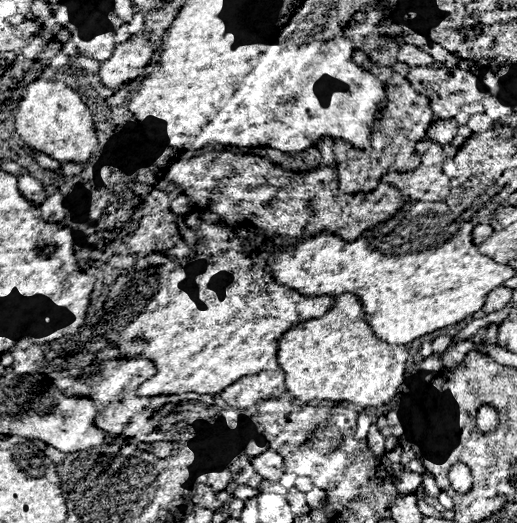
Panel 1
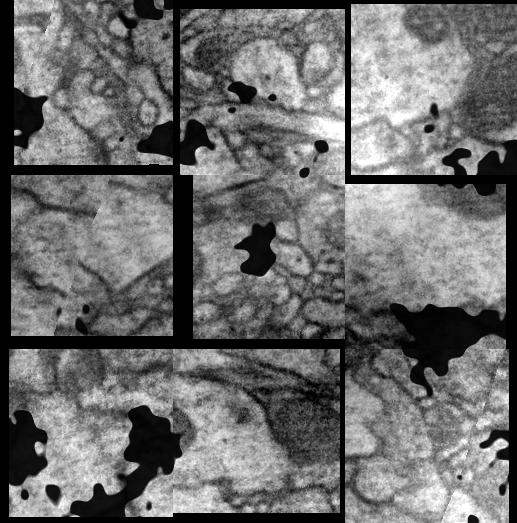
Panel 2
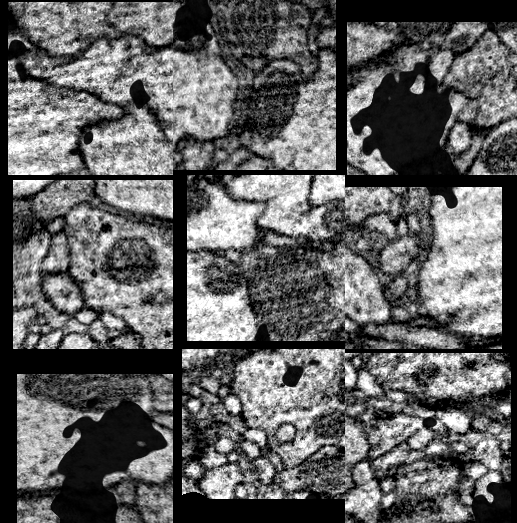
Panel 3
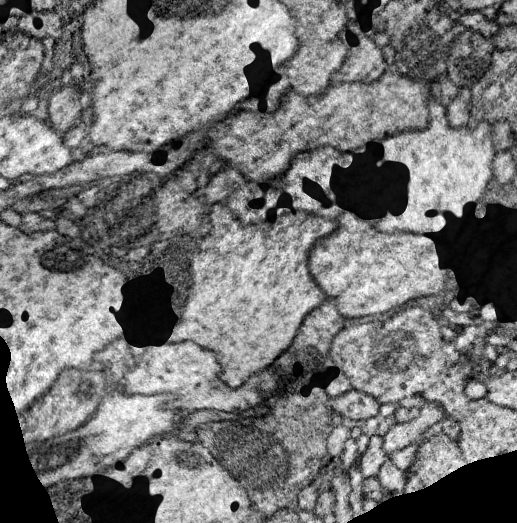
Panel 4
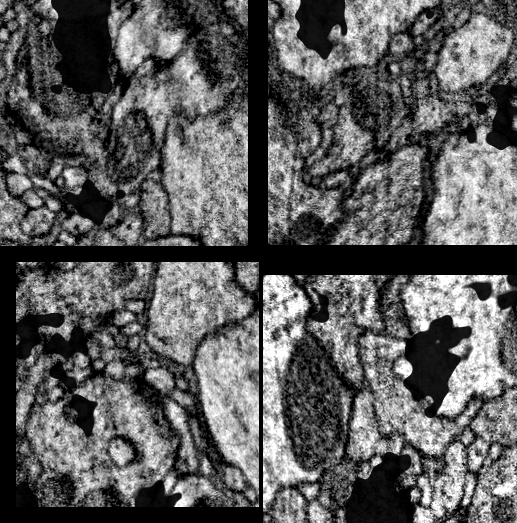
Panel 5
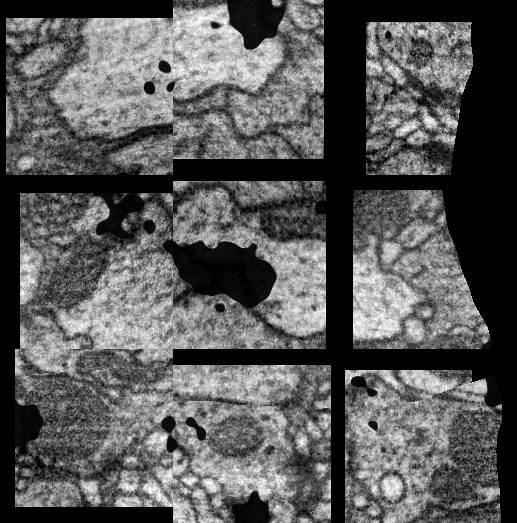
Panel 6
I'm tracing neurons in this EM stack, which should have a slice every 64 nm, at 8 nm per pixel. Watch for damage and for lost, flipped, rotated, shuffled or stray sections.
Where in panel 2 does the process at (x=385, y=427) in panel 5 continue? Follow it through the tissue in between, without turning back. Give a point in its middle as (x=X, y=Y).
(x=405, y=437)

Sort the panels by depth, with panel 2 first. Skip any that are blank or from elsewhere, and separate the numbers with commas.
2, 4, 3, 6, 1, 5

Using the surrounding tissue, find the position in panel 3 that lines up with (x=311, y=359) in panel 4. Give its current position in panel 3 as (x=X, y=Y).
(x=48, y=214)

